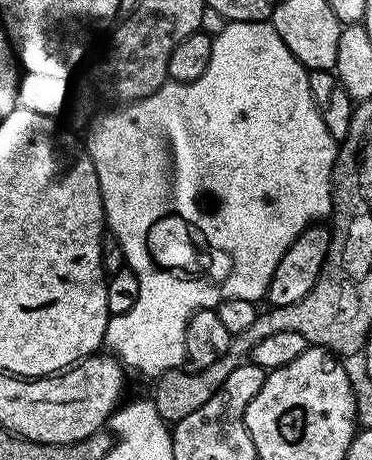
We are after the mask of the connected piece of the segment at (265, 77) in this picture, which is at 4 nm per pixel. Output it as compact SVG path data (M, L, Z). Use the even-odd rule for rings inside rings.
M263 20L228 21L225 29L213 37L211 62L207 62L207 70L203 70L195 82L169 80L147 98L130 100L117 106L114 112L105 112L99 116L88 125L87 151L94 164L95 174L98 175L102 206L105 208L105 224L119 242L127 267L139 278L139 298L135 306L131 306L127 314L110 316L104 347L130 373L141 371L145 376L157 378L165 371L184 365L185 331L191 314L195 314L199 308L216 309L219 302L231 298L260 301L260 296L262 299L268 293L271 274L275 274L275 266L279 266L279 258L287 254L291 242L299 238L303 229L324 221L332 213L333 165L337 162L339 144L331 138L327 126L323 126L323 118L311 94L309 72L297 61L295 54L287 50L287 42L279 38L272 23Z

